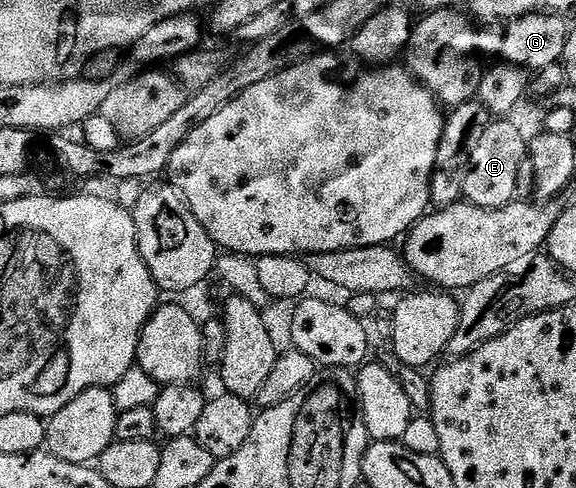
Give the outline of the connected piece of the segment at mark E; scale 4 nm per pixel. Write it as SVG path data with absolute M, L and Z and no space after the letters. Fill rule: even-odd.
M513 119L490 120L487 131L475 143L475 151L471 151L471 167L465 180L464 200L475 207L484 209L502 209L517 197L519 183L519 167L527 159L527 137Z

